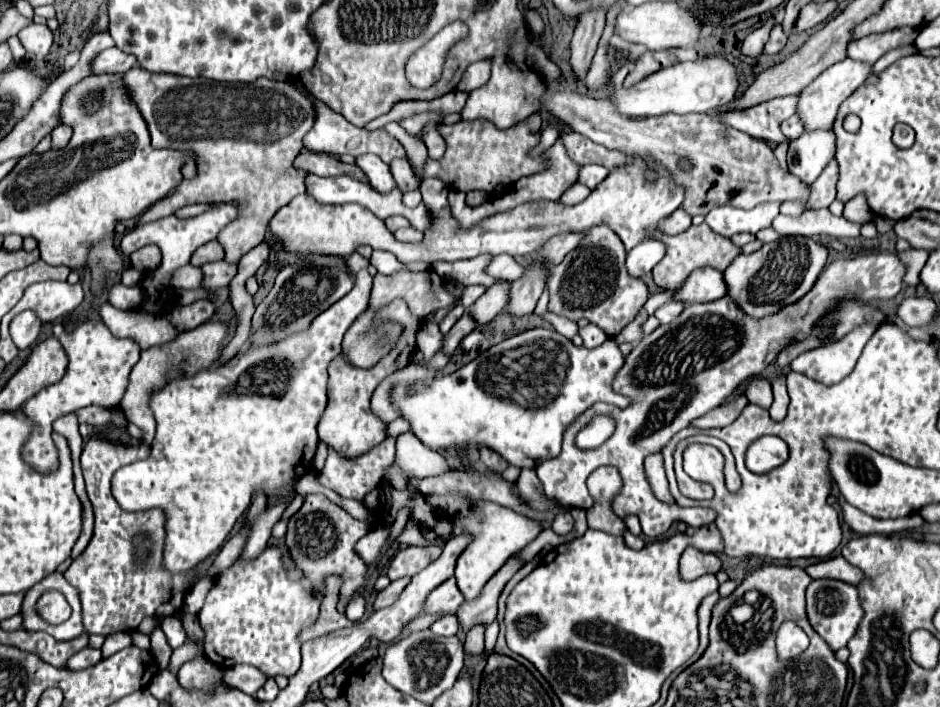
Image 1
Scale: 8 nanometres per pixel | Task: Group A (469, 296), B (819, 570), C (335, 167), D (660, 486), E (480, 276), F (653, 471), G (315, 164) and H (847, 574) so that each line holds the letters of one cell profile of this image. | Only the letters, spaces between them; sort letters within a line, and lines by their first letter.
A
B H
C G
D F
E

